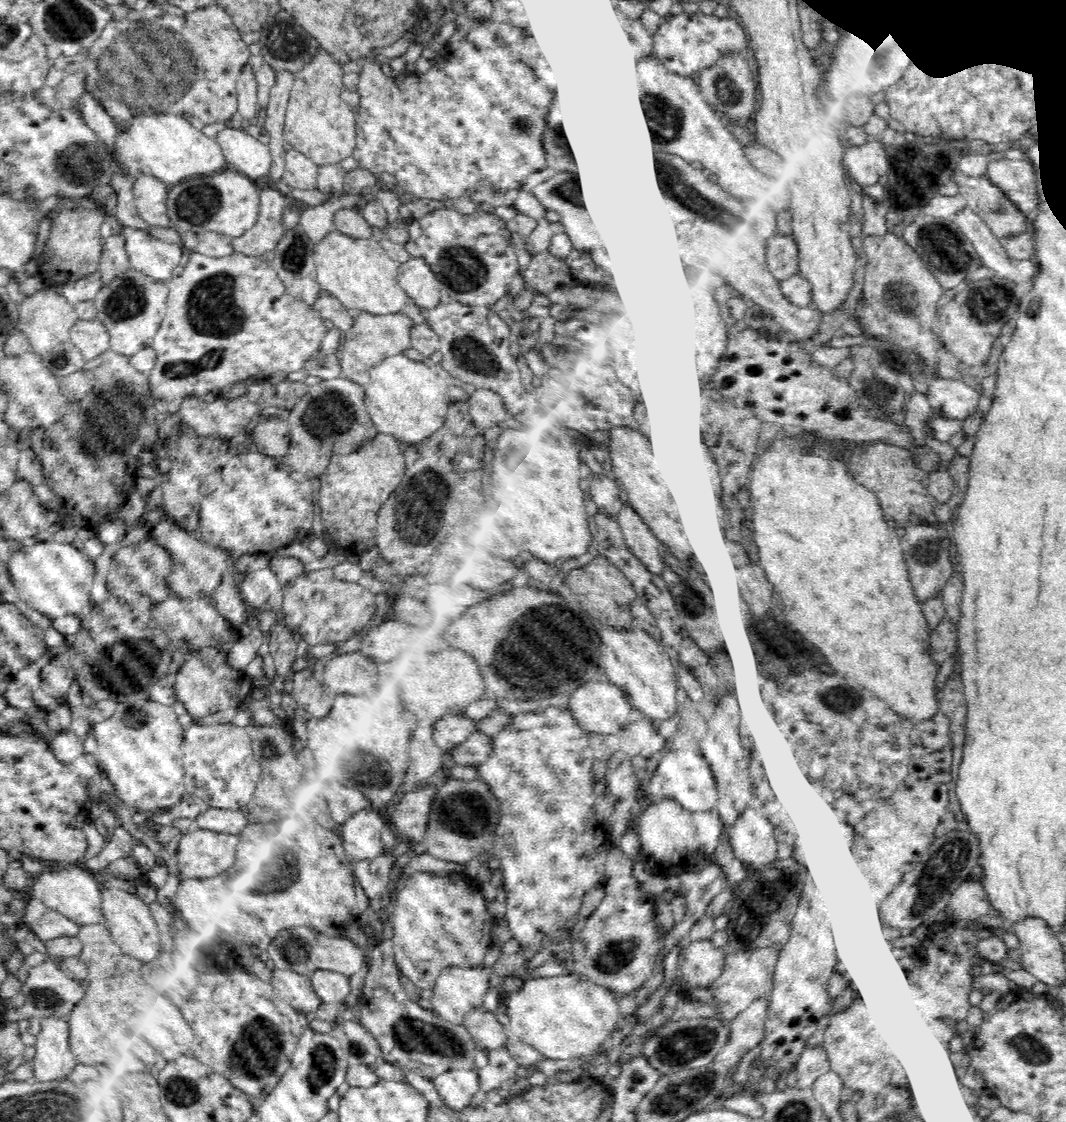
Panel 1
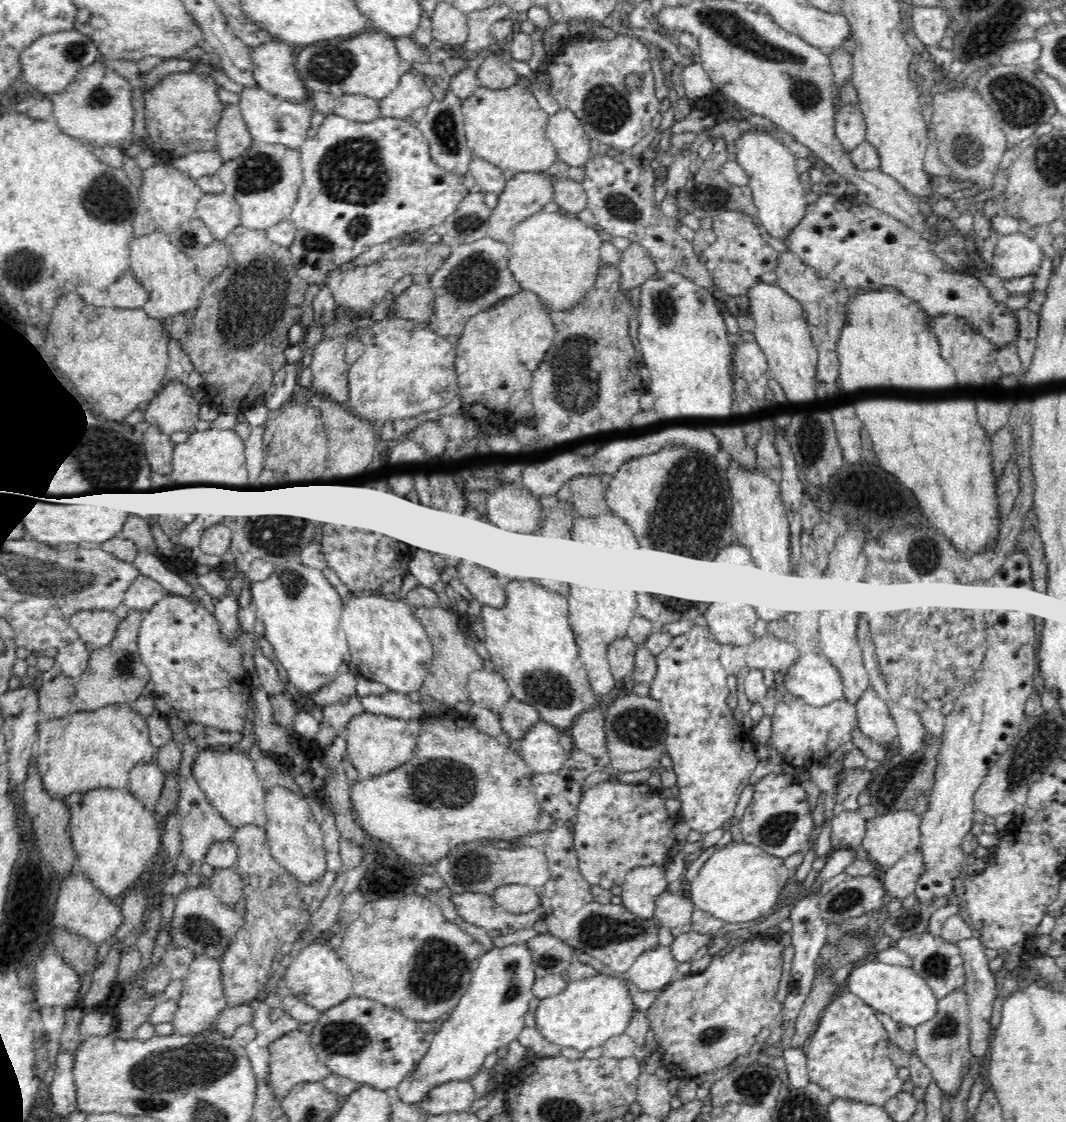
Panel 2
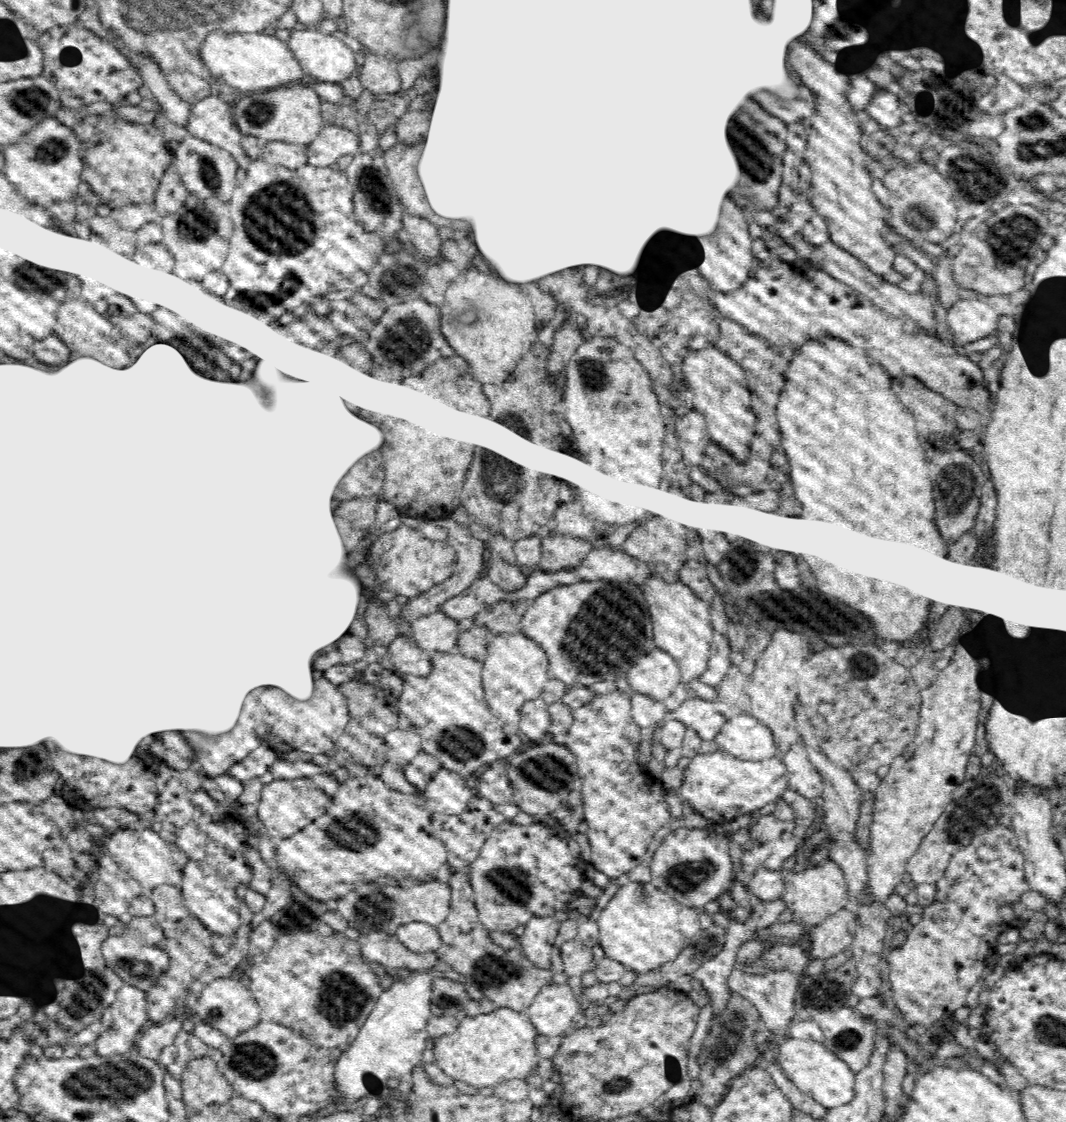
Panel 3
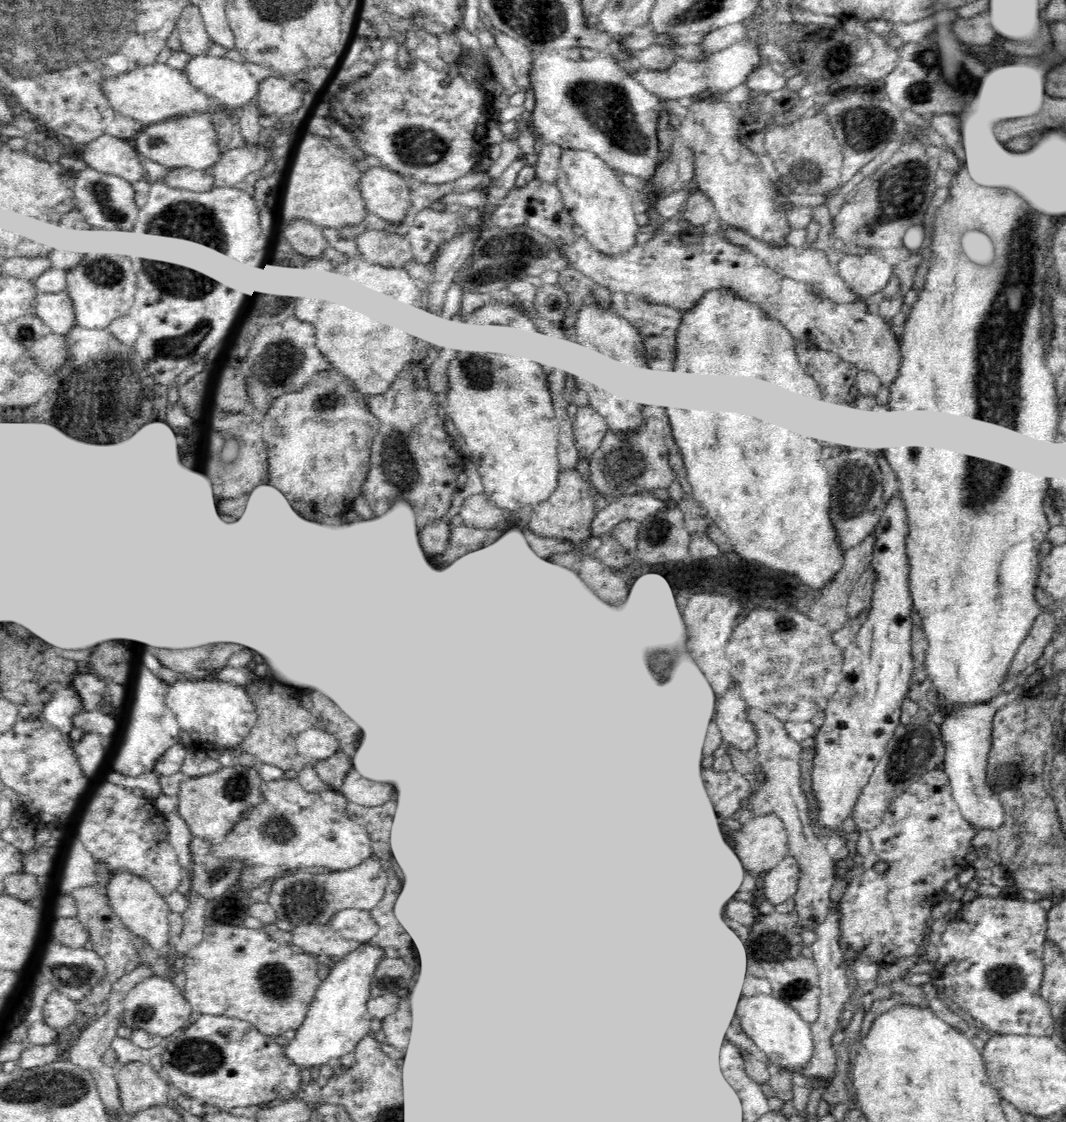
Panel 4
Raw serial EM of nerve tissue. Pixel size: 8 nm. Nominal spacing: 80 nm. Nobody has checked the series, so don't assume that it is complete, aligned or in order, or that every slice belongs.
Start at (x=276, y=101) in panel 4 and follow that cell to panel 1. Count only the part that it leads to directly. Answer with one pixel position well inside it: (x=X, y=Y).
(x=299, y=172)

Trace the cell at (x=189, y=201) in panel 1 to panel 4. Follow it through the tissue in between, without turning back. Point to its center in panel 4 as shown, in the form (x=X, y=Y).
(x=189, y=141)

